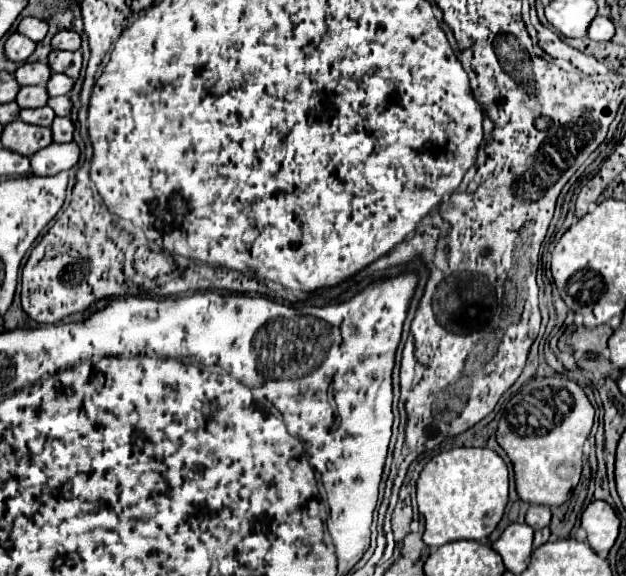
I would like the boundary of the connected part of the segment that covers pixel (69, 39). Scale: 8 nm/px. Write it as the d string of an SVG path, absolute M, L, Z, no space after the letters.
M63 30L53 38L51 46L57 50L79 50L81 48L81 36L73 30Z

